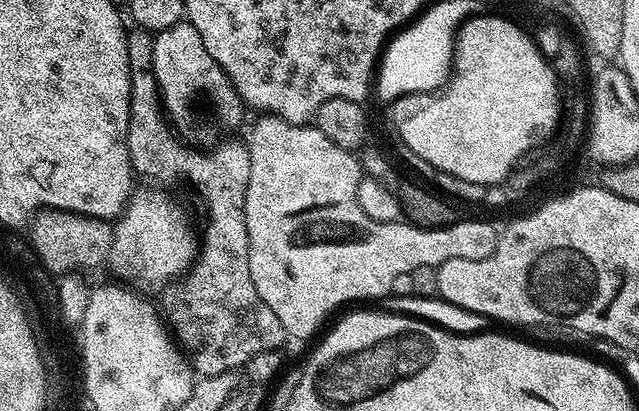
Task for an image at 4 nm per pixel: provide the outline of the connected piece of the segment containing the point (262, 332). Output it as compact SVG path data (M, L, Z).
M134 27L127 35L127 58L133 71L127 130L129 161L138 177L150 176L153 179L150 181L165 182L161 180L186 176L193 183L194 190L201 192L201 200L205 203L205 236L203 232L191 270L178 279L170 280L164 288L160 289L159 311L177 344L188 357L194 373L201 378L218 376L224 372L244 369L251 358L280 349L282 347L280 344L286 343L287 337L283 330L283 322L279 322L271 306L267 306L267 302L259 298L259 290L255 290L255 282L251 282L249 239L245 217L245 191L247 182L251 178L249 149L242 141L240 144L239 141L233 140L237 138L226 139L212 150L190 150L178 139L163 111L161 94L157 91L157 79L153 77L151 67L153 37L154 33L138 27Z

